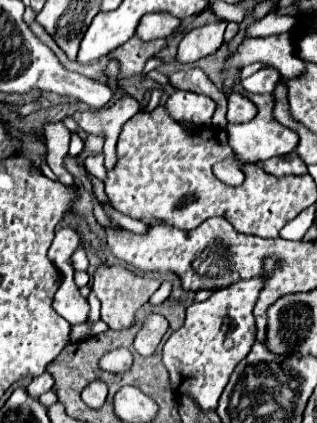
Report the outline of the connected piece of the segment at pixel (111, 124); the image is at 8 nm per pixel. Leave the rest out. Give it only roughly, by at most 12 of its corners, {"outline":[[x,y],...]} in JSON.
{"outline":[[120,94],[110,106],[76,112],[88,134],[104,136],[104,164],[116,164],[122,126],[140,110],[136,98]]}

